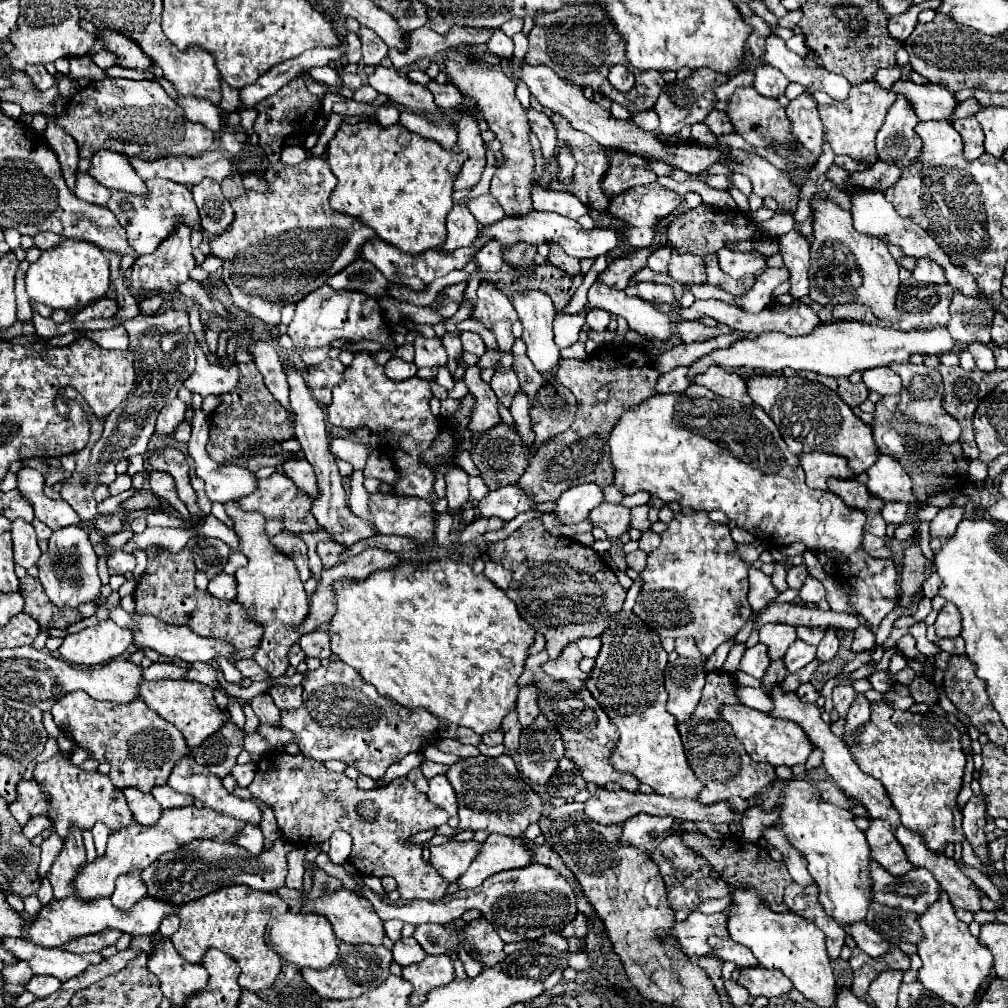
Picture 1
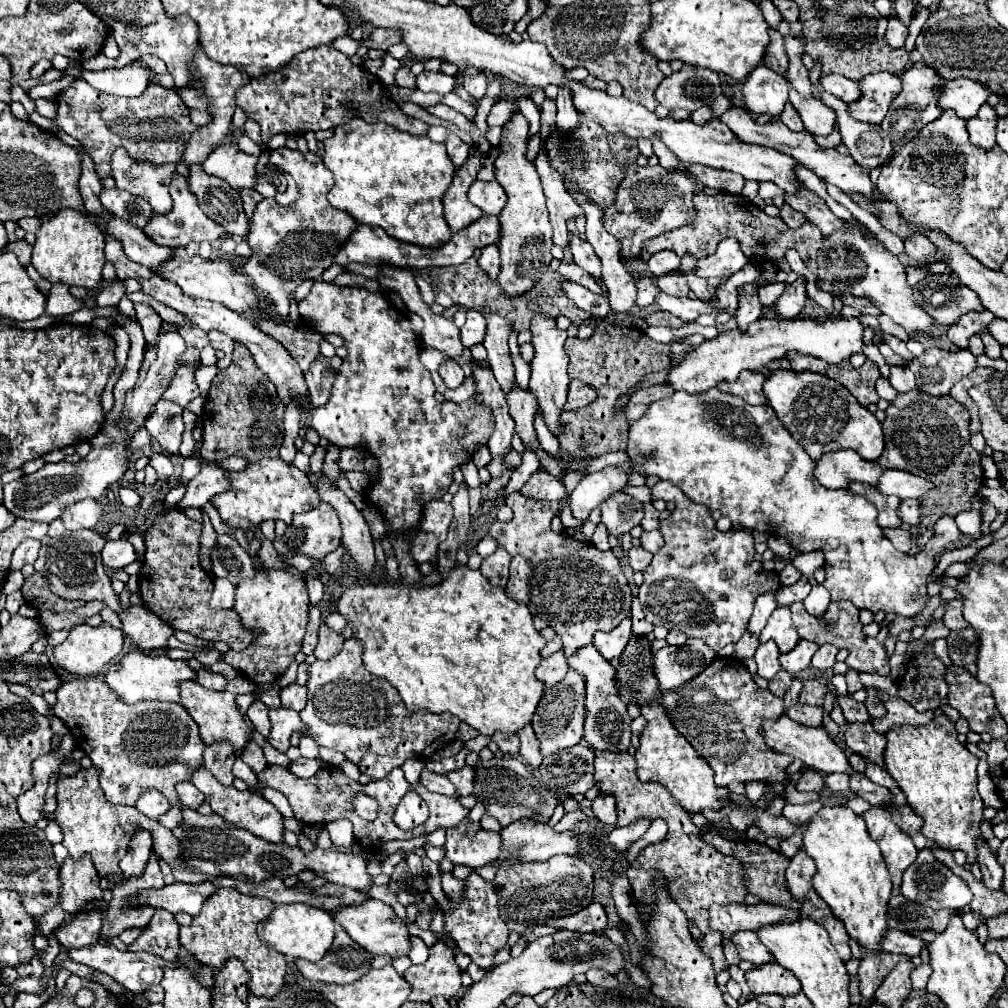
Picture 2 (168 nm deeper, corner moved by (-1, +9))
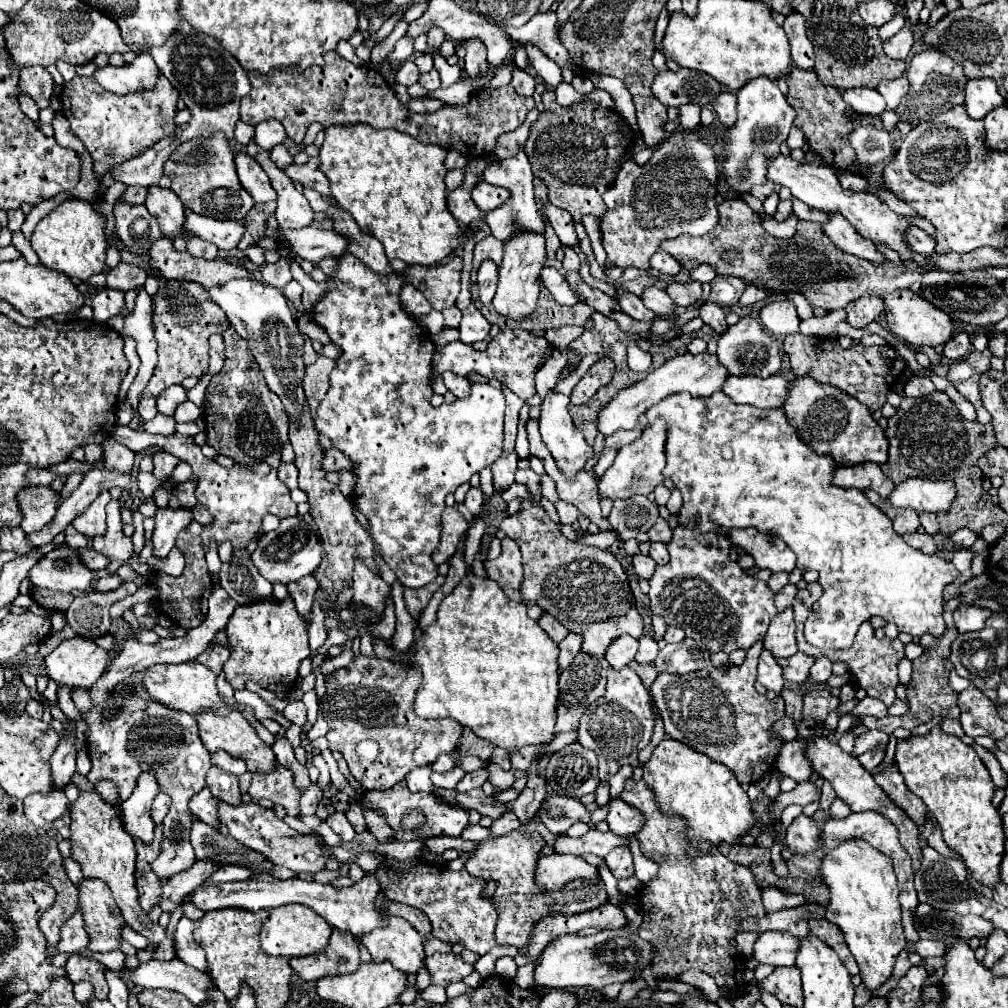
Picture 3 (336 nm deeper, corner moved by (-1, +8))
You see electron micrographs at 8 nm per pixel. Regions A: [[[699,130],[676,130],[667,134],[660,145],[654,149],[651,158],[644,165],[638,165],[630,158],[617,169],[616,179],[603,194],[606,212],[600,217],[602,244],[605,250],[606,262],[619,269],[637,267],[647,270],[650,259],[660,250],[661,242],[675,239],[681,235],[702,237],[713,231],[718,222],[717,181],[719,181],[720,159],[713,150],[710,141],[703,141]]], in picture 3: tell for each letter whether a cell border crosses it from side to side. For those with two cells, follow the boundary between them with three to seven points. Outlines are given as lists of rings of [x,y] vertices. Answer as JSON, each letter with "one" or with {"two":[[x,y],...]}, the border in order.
{"A":"one"}

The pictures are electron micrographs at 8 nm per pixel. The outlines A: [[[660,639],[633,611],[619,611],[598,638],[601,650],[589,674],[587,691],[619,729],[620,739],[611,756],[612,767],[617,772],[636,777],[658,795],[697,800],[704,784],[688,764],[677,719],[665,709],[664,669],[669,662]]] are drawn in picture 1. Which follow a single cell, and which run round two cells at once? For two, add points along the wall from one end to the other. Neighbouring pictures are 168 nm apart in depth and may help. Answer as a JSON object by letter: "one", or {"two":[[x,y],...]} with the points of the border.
{"A":"one"}

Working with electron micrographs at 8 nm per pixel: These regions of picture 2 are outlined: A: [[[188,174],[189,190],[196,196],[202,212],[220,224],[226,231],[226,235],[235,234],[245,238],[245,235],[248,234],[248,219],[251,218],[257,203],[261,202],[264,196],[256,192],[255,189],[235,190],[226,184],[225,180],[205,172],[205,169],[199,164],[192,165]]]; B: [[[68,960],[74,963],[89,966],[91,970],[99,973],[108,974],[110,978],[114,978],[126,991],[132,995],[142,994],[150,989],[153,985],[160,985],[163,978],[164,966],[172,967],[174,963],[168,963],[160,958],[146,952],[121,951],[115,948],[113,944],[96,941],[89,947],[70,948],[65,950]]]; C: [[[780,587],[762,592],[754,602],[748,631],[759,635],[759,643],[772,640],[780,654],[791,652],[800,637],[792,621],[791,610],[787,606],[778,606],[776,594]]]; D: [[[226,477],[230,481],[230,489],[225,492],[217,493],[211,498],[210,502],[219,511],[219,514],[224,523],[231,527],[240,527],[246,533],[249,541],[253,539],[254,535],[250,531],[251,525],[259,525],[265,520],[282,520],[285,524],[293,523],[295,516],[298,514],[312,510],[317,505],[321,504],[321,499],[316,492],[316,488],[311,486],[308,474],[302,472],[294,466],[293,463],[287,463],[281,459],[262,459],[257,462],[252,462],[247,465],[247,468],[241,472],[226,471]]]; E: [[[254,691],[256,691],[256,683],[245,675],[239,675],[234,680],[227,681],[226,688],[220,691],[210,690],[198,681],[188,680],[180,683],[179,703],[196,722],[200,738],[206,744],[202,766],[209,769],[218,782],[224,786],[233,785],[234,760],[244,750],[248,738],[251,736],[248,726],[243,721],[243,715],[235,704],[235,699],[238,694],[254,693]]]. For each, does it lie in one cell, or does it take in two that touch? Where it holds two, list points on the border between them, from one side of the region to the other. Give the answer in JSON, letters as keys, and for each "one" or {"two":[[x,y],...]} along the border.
{"A":{"two":[[238,190],[242,210],[248,218]]},"B":"one","C":{"two":[[778,606],[767,618],[767,623],[760,630],[759,635]]},"D":"one","E":{"two":[[206,745],[216,740],[225,740],[232,746],[237,755]]}}

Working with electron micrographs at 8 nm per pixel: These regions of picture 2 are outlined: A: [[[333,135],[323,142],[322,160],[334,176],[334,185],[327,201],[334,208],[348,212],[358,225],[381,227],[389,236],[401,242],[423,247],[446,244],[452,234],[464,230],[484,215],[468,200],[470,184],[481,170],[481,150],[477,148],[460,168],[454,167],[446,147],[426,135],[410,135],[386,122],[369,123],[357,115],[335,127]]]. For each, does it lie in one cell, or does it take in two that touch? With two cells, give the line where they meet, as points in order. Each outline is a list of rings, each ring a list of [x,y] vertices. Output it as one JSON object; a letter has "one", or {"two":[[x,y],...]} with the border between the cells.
{"A":{"two":[[458,168],[452,175],[452,179],[441,198],[443,217],[452,233]]}}

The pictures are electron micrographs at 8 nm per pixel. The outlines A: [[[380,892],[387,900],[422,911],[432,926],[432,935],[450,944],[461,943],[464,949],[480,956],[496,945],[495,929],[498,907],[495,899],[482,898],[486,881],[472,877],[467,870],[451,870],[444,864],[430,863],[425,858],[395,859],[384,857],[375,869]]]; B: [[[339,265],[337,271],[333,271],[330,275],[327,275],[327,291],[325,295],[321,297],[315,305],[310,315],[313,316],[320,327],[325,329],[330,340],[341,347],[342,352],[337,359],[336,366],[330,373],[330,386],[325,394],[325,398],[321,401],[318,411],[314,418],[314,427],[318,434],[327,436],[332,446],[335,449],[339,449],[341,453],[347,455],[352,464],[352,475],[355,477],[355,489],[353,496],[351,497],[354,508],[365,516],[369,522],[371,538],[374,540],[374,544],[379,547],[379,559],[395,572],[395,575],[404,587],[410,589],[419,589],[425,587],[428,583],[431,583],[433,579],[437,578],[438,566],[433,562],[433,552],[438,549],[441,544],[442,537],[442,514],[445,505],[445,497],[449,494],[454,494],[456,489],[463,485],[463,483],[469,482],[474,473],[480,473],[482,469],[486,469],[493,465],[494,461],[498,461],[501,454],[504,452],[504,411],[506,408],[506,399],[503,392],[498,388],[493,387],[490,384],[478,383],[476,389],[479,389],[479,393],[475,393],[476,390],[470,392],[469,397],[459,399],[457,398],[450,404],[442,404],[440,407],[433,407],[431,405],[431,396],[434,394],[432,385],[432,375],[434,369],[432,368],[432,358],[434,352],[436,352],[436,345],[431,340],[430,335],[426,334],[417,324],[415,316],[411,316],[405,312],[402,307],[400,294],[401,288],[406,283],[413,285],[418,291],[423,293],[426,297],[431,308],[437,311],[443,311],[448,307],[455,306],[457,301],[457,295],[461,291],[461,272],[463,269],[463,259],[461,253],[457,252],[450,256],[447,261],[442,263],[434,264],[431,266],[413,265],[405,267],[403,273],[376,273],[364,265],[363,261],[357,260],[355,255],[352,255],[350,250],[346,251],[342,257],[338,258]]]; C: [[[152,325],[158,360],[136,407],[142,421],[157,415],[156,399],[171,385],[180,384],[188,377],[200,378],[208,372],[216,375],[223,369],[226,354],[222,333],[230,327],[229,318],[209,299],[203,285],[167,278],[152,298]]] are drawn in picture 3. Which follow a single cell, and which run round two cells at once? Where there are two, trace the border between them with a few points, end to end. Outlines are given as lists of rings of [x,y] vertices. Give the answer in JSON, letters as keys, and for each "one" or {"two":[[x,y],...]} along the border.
{"A":"one","B":"one","C":{"two":[[221,334],[215,333],[208,340],[208,371]]}}

